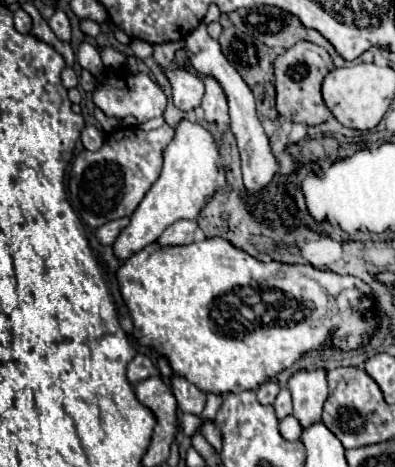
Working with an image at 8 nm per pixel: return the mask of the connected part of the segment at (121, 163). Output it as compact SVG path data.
M164 123L162 127L158 127L154 131L142 131L140 127L122 127L114 133L110 133L98 151L94 151L94 153L82 151L74 159L70 181L68 181L70 203L72 203L74 211L78 213L78 217L88 227L94 227L94 229L108 221L114 221L120 217L130 217L136 211L136 207L140 205L140 201L144 199L144 195L148 193L148 189L152 187L152 183L158 179L160 169L162 169L162 151L172 141L172 137L174 137L174 129L168 123Z

